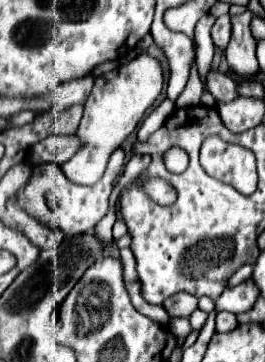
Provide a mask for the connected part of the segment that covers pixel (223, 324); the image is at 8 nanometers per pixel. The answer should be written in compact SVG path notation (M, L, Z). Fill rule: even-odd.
M231 312L217 314L217 332L231 332L237 328L237 318Z

